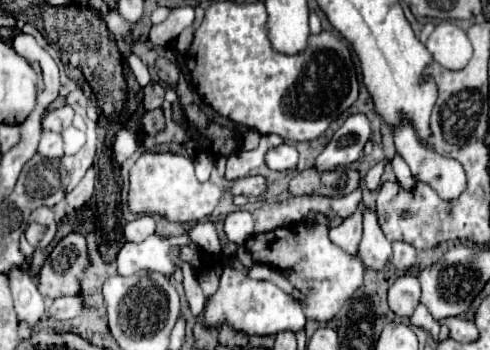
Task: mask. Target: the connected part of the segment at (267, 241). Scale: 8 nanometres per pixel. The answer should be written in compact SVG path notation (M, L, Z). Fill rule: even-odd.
M317 223L313 231L289 231L289 227L281 227L265 235L255 235L247 241L247 247L253 251L253 255L257 255L259 263L291 271L289 281L307 297L303 305L307 319L329 321L363 283L365 269L361 259L331 243L327 237L327 225L323 223Z

